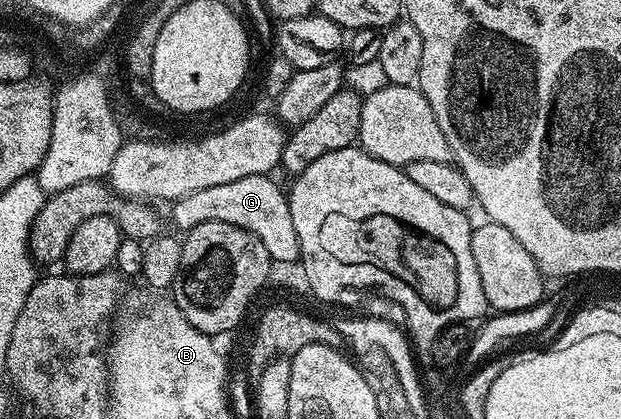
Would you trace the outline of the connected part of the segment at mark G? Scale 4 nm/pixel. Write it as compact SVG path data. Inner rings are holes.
M270 174L244 176L244 180L231 180L229 184L215 184L213 188L200 188L200 192L188 192L173 203L170 218L182 232L196 228L196 224L223 222L236 228L252 232L268 248L268 256L273 256L279 264L297 263L301 259L300 240L292 224L292 208L287 191L273 182Z

